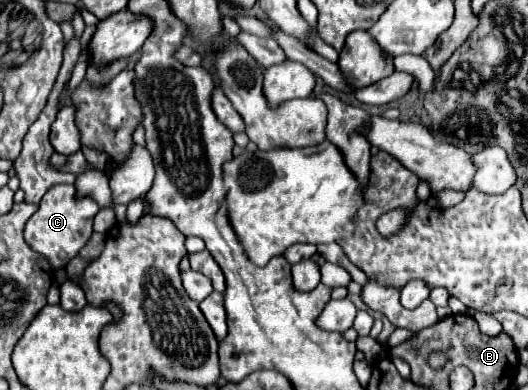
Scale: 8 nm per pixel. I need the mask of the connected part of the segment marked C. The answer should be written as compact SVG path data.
M59 184L47 190L39 204L39 210L25 224L25 242L39 254L43 254L53 268L65 266L87 244L93 232L93 218L99 210L93 198L79 198L73 184Z

